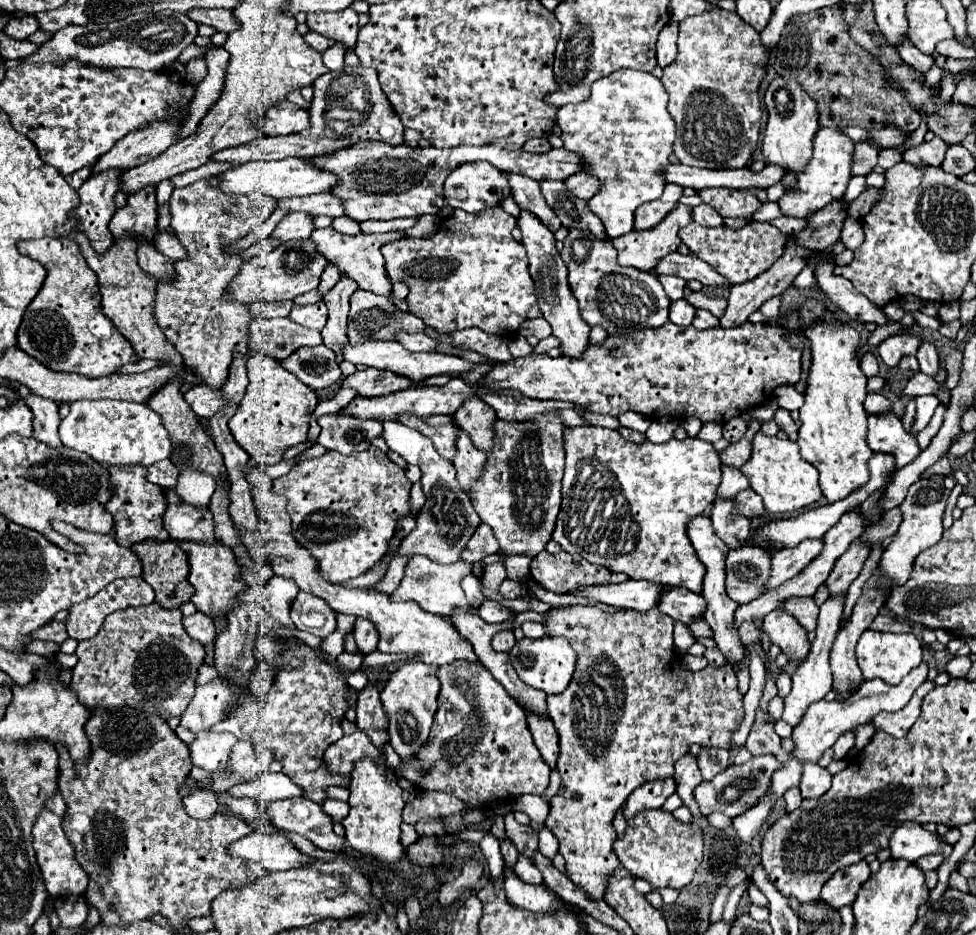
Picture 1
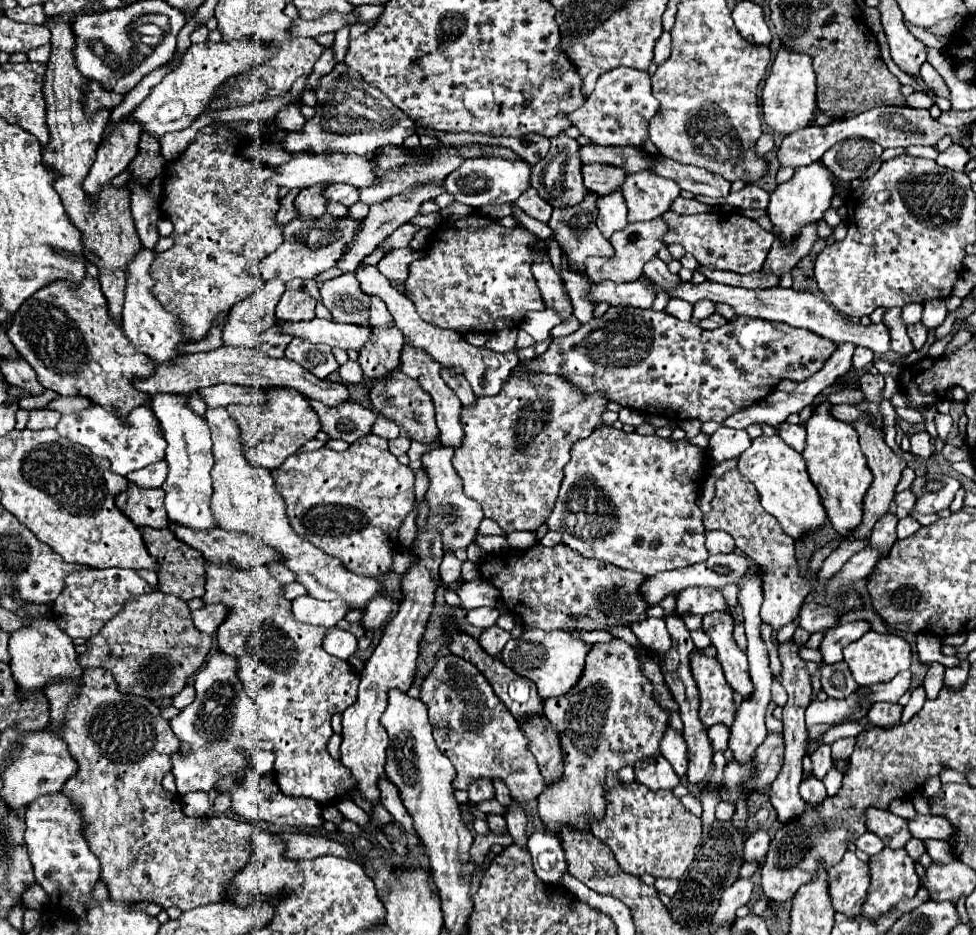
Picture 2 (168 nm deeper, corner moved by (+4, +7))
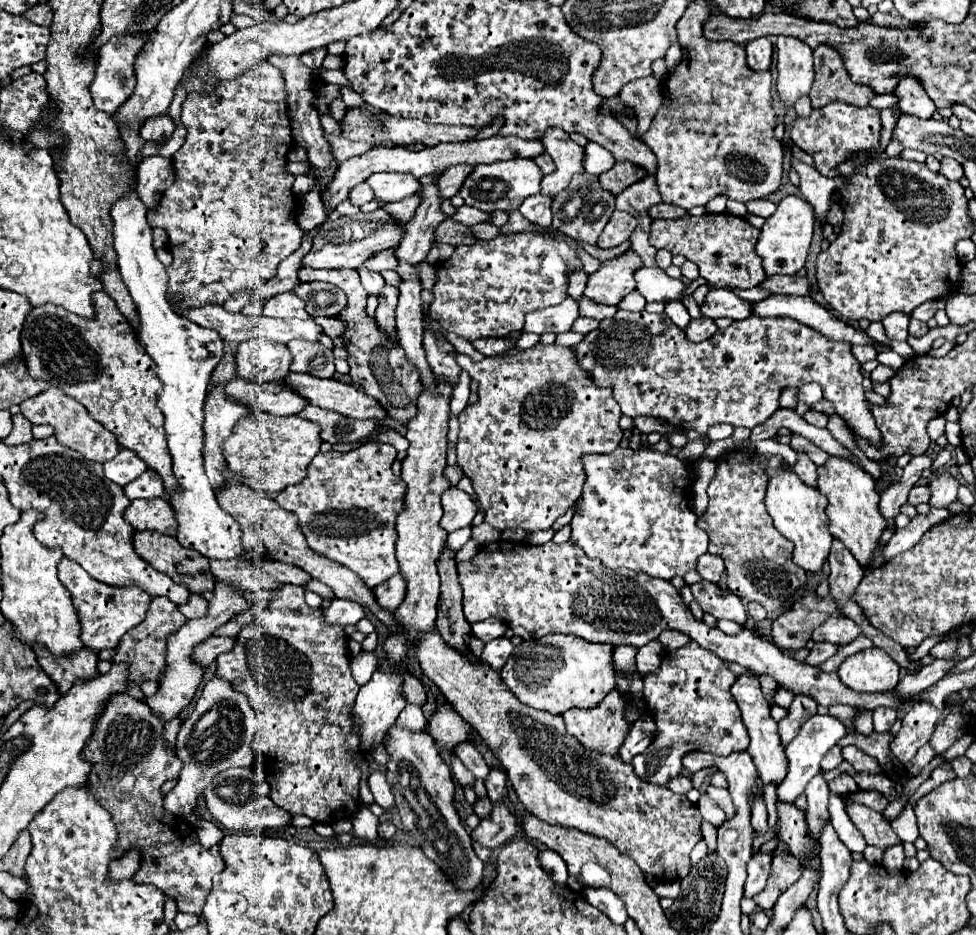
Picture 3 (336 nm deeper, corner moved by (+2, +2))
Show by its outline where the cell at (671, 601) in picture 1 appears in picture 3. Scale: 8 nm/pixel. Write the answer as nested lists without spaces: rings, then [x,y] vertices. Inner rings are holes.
[[[698,582],[698,584],[692,584],[690,590],[694,594],[694,600],[700,604],[704,612],[716,616],[718,620],[726,618],[744,626],[746,608],[742,600],[736,594],[732,594],[728,588],[724,590],[712,582]]]

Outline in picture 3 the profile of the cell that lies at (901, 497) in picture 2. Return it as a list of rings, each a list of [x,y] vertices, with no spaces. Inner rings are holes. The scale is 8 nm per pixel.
[[[916,484],[916,486],[910,490],[908,504],[918,506],[918,504],[922,504],[922,502],[928,502],[928,498],[930,498],[930,490],[928,490],[928,486],[920,486],[920,484]]]

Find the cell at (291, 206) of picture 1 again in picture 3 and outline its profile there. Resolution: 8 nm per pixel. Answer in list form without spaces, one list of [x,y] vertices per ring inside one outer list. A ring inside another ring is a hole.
[[[366,182],[354,186],[354,188],[350,190],[350,194],[348,194],[348,200],[350,200],[354,206],[362,206],[362,204],[370,202],[372,198],[374,198],[374,192],[370,190],[370,186],[368,186]]]

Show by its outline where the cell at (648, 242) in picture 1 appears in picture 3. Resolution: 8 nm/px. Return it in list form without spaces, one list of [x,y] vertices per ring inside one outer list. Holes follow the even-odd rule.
[[[628,248],[622,256],[604,262],[594,274],[588,274],[584,294],[600,304],[616,306],[634,286],[634,272],[642,268],[640,256]]]

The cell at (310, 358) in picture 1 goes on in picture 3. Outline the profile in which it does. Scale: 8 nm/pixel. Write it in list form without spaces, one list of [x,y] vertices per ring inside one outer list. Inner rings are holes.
[[[290,340],[288,344],[292,352],[292,372],[306,372],[316,378],[332,378],[334,354],[326,350],[322,344],[306,344],[304,340]]]

